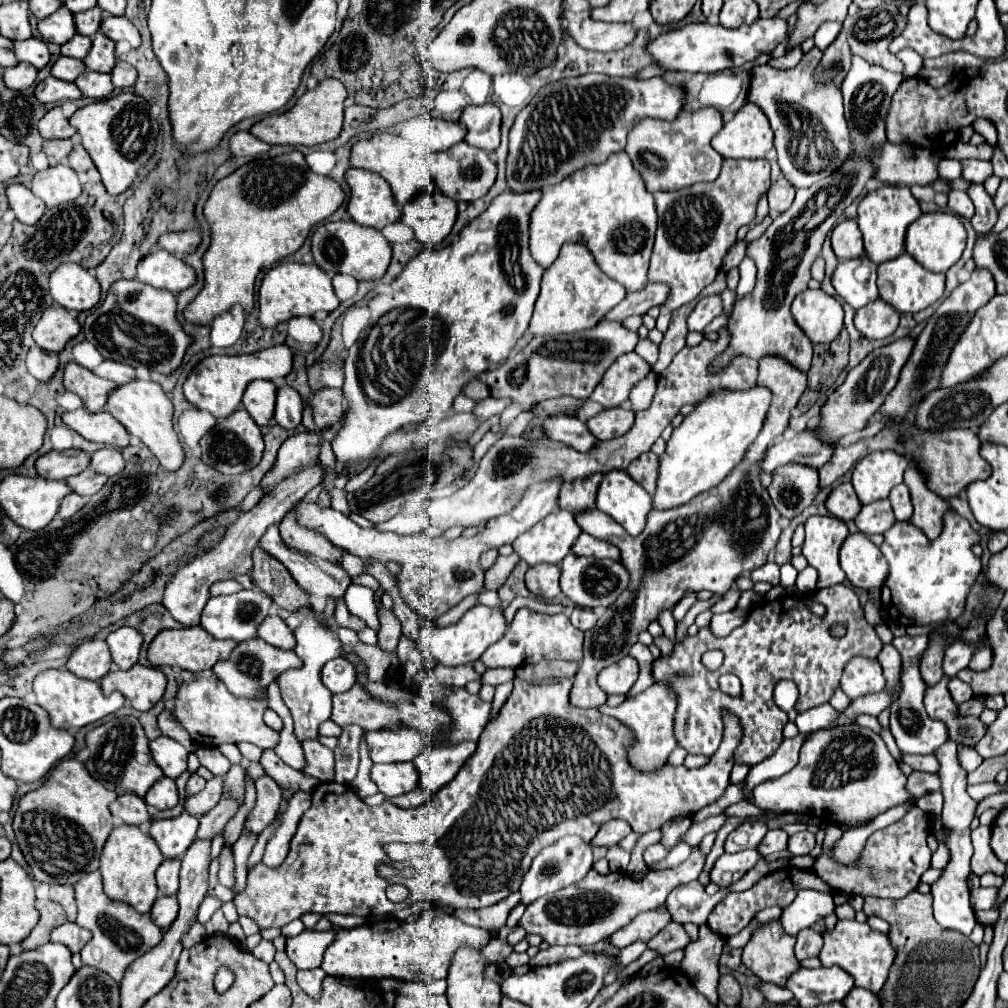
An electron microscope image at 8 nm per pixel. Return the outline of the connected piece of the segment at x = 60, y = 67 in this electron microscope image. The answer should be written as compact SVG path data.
M59 56L53 66L51 66L51 76L59 78L59 80L69 80L73 82L81 72L85 72L85 64L83 60L77 58L69 58L69 56Z

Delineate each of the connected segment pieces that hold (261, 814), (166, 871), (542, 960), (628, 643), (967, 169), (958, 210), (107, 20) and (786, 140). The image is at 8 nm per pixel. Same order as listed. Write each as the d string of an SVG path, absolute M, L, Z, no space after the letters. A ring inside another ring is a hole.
M267 775L257 779L255 788L257 788L255 808L253 808L251 814L247 816L245 828L251 830L251 832L261 834L261 830L263 830L263 828L275 818L275 814L277 814L277 808L279 808L282 800L282 791L277 783Z
M179 858L165 860L157 870L157 886L161 896L171 896L177 892L177 872L179 872Z
M551 946L551 948L547 948L547 950L539 950L537 956L529 960L529 966L553 964L553 962L557 962L557 960L581 956L581 952L585 952L585 950L579 948L579 946Z
M749 454L735 472L715 488L715 494L723 498L723 506L711 512L709 520L703 522L703 528L701 496L695 496L689 504L677 508L651 510L647 526L637 538L631 538L621 524L597 508L575 514L583 532L607 540L621 550L621 562L629 570L631 582L599 618L597 626L585 632L583 660L571 688L573 706L597 708L605 704L607 694L597 684L599 670L627 656L629 648L637 642L637 634L645 630L663 608L673 608L683 592L709 590L725 594L741 572L755 570L767 562L767 554L781 534L781 514L771 506L771 498L759 482L757 468L749 466Z
M961 160L961 166L963 166L963 174L961 176L967 182L983 184L993 174L991 162L985 162L985 160Z
M953 190L949 194L949 210L953 210L955 214L963 216L963 218L971 218L975 208L973 208L973 202L969 200L969 196L961 190Z
M107 16L101 22L101 32L111 40L127 40L133 48L141 44L139 30L125 18L125 16Z
M813 46L809 52L803 54L801 62L791 70L777 70L769 64L751 68L751 84L749 84L749 92L747 92L747 102L757 104L769 118L771 128L775 132L775 150L777 150L779 166L785 172L785 178L795 188L813 186L815 182L833 174L837 170L837 166L841 166L841 160L845 160L845 156L849 156L849 132L847 132L847 124L845 124L843 108L841 108L841 104L843 104L841 90L833 82L821 84L813 78L815 68L821 64L821 56L823 56L823 50Z

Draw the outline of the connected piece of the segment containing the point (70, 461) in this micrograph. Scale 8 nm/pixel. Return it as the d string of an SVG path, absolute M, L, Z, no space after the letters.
M81 450L67 452L47 452L35 460L35 470L41 478L47 480L65 480L73 474L83 472L89 466L89 454Z

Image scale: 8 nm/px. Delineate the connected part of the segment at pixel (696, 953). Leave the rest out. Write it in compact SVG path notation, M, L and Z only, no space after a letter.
M703 924L701 938L683 948L685 956L680 965L681 971L692 980L695 990L705 994L713 1004L717 1004L719 956L723 944L725 940Z

